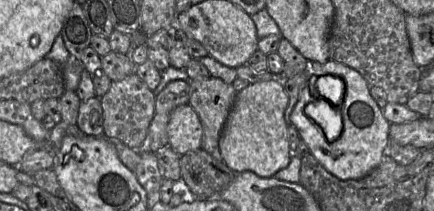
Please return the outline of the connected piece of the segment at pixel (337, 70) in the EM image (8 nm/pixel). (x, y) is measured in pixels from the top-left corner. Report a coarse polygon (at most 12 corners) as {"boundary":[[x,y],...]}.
{"boundary":[[308,61],[313,75],[343,82],[334,106],[310,84],[288,117],[310,154],[341,180],[381,163],[391,123],[355,69]]}

